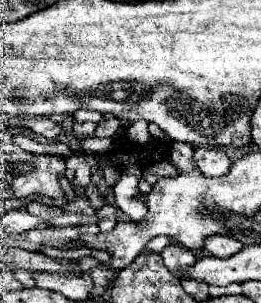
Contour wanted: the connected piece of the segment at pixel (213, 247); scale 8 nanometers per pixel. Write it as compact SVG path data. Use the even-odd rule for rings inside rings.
M210 236L210 240L206 240L204 248L212 254L212 256L234 256L236 252L242 250L242 242L230 238L230 236Z

